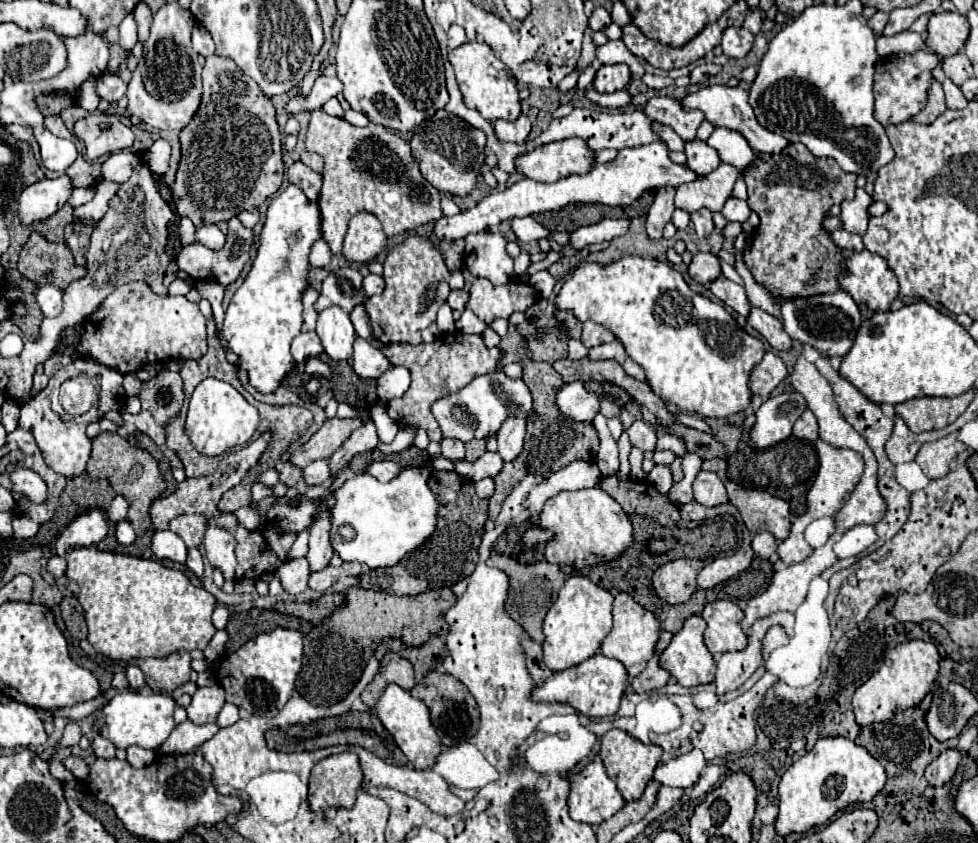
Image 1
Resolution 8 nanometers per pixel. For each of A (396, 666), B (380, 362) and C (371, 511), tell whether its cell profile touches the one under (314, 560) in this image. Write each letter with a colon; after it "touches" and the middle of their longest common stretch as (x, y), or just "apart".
A: apart
B: apart
C: touches (329, 531)

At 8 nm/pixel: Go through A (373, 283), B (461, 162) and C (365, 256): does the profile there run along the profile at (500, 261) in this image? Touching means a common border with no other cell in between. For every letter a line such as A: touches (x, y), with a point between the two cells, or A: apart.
A: apart
B: apart
C: apart

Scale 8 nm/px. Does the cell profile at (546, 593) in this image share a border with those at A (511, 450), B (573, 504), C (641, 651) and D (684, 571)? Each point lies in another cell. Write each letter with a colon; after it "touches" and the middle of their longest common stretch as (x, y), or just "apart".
A: apart
B: touches (551, 562)
C: apart
D: apart

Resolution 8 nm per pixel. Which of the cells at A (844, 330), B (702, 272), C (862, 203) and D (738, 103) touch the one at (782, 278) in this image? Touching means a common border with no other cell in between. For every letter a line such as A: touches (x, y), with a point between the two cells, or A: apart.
A: touches (806, 296)
B: apart
C: touches (851, 198)
D: touches (780, 151)

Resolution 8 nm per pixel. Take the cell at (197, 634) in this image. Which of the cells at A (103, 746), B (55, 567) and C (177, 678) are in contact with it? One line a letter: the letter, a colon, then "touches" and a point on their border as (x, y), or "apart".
A: apart
B: touches (66, 564)
C: touches (157, 656)

